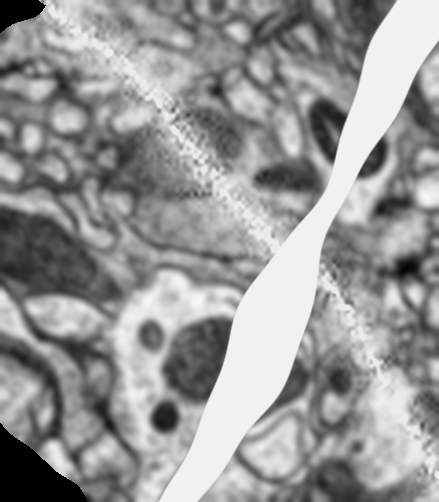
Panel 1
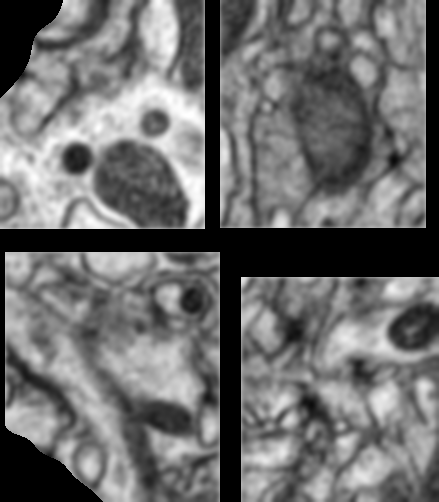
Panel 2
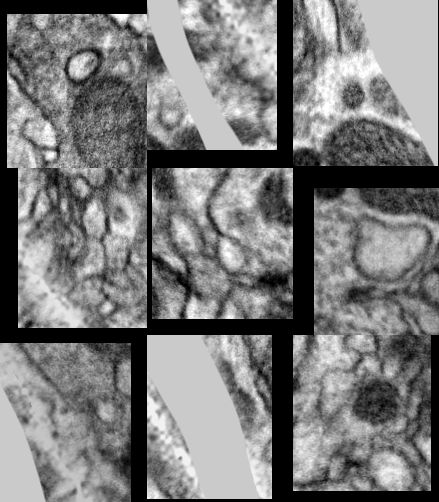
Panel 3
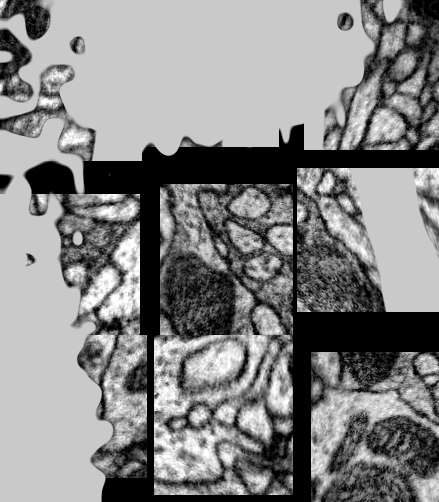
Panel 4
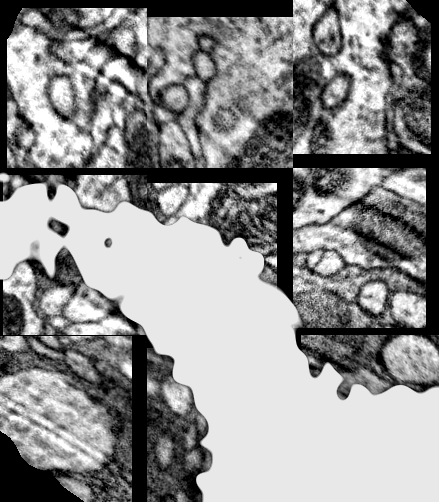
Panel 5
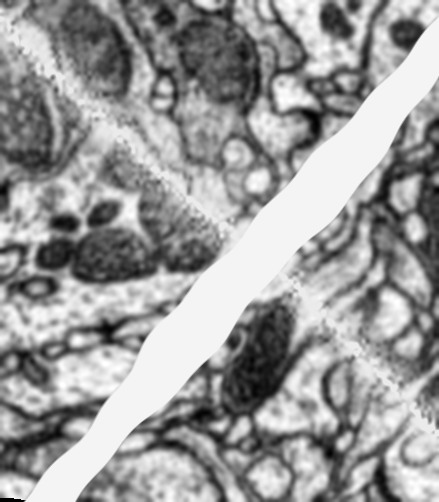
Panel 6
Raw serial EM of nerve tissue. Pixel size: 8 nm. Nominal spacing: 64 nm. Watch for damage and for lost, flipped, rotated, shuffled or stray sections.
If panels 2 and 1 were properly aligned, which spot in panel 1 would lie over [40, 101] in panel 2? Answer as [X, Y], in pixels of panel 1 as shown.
[104, 445]

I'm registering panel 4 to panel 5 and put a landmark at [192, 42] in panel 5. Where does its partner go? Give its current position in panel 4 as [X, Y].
[191, 431]

